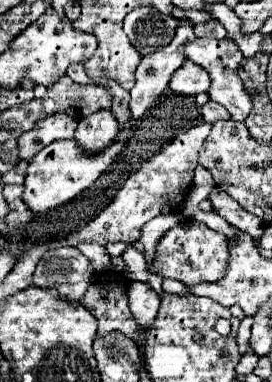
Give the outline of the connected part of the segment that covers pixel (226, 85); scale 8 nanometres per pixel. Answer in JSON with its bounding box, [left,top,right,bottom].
[185,39,253,121]

